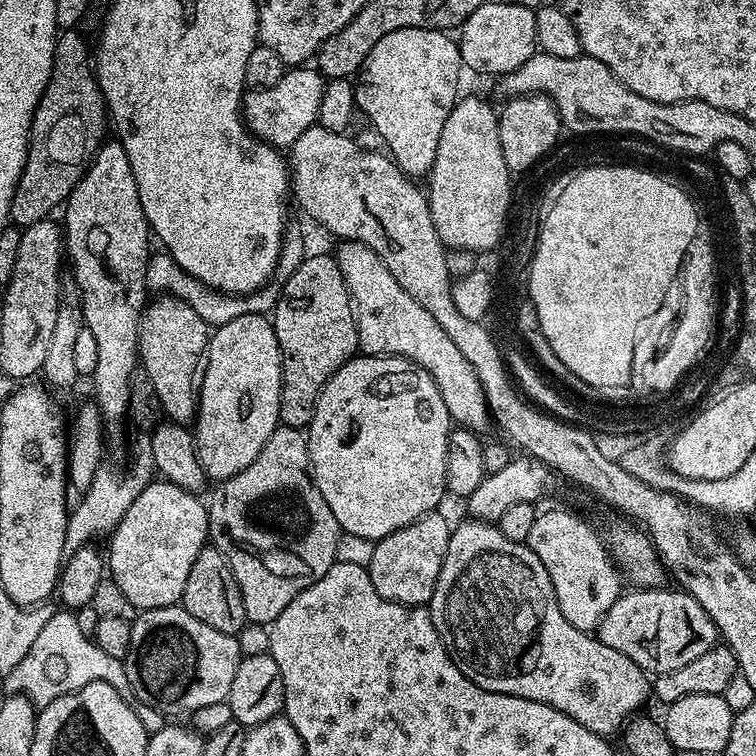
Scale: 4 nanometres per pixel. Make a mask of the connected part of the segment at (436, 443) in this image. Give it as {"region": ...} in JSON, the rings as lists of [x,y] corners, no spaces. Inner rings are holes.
{"region":[[[357,354],[347,360],[326,382],[321,390],[312,415],[312,422],[306,429],[308,437],[308,462],[312,473],[312,480],[316,489],[326,498],[326,506],[330,506],[330,514],[338,522],[341,533],[358,534],[358,538],[381,540],[404,526],[410,526],[427,512],[435,512],[441,507],[440,499],[446,496],[446,446],[448,434],[454,427],[454,421],[446,410],[446,402],[442,402],[442,394],[438,394],[438,386],[434,378],[426,370],[422,370],[414,362],[401,356],[365,356]]]}

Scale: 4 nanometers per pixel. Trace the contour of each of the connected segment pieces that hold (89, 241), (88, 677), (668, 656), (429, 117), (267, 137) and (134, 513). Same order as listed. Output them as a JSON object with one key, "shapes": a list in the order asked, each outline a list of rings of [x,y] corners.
{"shapes":[[[[112,138],[101,144],[84,177],[72,186],[72,192],[63,208],[62,232],[66,237],[66,260],[67,263],[68,260],[72,263],[72,272],[76,275],[73,277],[80,291],[84,326],[93,334],[94,346],[97,348],[97,362],[90,375],[92,388],[96,391],[94,403],[100,409],[103,423],[110,426],[118,423],[120,419],[123,421],[128,415],[130,378],[138,367],[140,318],[144,315],[146,301],[150,296],[146,278],[150,255],[150,229],[142,210],[140,191],[134,182],[130,158],[119,139]]],[[[68,610],[53,611],[50,622],[42,626],[34,646],[26,653],[26,658],[14,666],[14,670],[3,677],[5,693],[24,696],[37,709],[50,706],[58,698],[70,694],[74,690],[82,690],[82,686],[90,686],[90,682],[106,682],[122,694],[122,698],[132,706],[134,714],[142,722],[149,734],[162,730],[166,723],[165,716],[154,706],[146,706],[146,702],[138,702],[134,690],[130,690],[130,682],[126,678],[124,662],[118,658],[110,658],[110,654],[98,650],[96,641],[78,628],[75,615]]],[[[661,586],[625,591],[614,606],[606,610],[598,629],[602,643],[618,650],[618,654],[626,654],[643,672],[656,676],[682,670],[686,662],[694,662],[694,658],[718,644],[716,624],[710,614],[698,606],[696,599],[689,592],[667,592],[666,589]]],[[[407,28],[406,30],[394,30],[394,34],[386,34],[386,38],[382,38],[382,42],[378,42],[378,46],[374,46],[374,50],[370,50],[370,54],[364,59],[364,66],[358,73],[358,83],[356,84],[356,106],[366,119],[372,123],[372,128],[378,135],[384,139],[383,147],[387,149],[396,165],[402,169],[405,176],[409,178],[427,177],[432,171],[432,163],[436,157],[438,150],[438,138],[442,134],[442,126],[446,126],[446,118],[450,114],[450,110],[456,105],[458,93],[456,93],[456,83],[460,80],[460,72],[462,73],[462,61],[460,58],[460,46],[455,39],[452,40],[451,35],[445,34],[443,31],[434,28]]],[[[292,66],[281,80],[273,82],[269,88],[257,92],[245,91],[242,101],[242,119],[249,132],[257,140],[277,150],[288,150],[306,130],[317,127],[318,108],[322,106],[322,92],[325,77],[312,66]]],[[[163,478],[151,484],[134,498],[130,510],[110,533],[112,541],[106,550],[106,568],[110,578],[122,586],[122,594],[137,608],[165,608],[176,604],[186,590],[190,566],[210,540],[208,509],[195,492],[182,490]]]]}

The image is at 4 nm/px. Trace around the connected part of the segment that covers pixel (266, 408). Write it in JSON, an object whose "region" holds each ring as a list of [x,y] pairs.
{"region":[[[259,312],[242,314],[230,322],[219,325],[211,333],[208,342],[208,354],[204,369],[204,380],[200,384],[198,411],[194,421],[194,443],[196,457],[205,477],[209,481],[223,482],[234,478],[234,474],[242,474],[254,458],[266,446],[270,434],[280,424],[280,395],[282,394],[282,358],[276,331],[271,319]]]}

